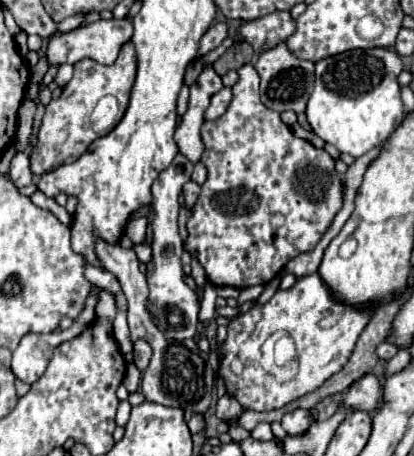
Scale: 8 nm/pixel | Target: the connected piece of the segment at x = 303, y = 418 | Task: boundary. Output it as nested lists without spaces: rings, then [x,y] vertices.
[[[295,409],[295,411],[287,413],[281,423],[283,423],[283,429],[285,429],[289,435],[301,435],[301,433],[305,433],[305,431],[311,427],[313,415],[311,415],[311,411],[307,411],[307,409]]]

